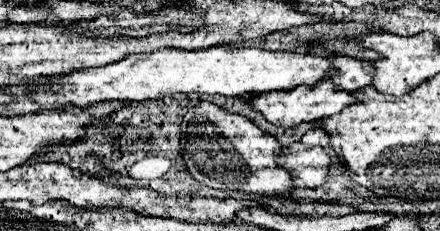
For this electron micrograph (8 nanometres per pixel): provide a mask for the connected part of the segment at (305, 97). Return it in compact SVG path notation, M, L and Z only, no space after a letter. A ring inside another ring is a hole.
M325 79L325 81L317 83L315 87L299 85L297 89L291 89L289 93L263 93L263 95L255 97L251 101L251 105L257 111L261 111L263 117L269 123L273 123L275 127L295 127L303 121L317 121L317 119L325 119L335 113L341 113L341 109L345 109L347 105L353 105L353 101L357 101L357 97L353 97L353 93L339 91L333 87L331 79Z

